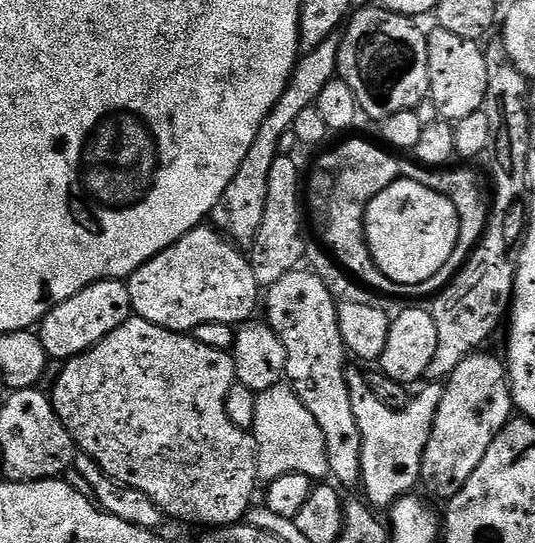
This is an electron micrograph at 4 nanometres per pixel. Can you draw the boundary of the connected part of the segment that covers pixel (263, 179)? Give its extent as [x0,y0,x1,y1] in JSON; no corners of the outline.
[213,37,339,245]

